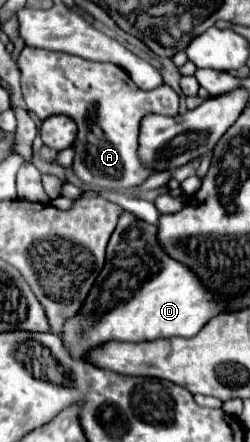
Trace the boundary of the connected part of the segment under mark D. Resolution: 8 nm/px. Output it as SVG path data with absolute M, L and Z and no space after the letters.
M124 213L118 221L116 231L110 237L108 251L106 251L106 263L102 271L98 273L98 279L94 281L94 287L90 289L84 307L72 317L66 319L60 339L76 361L86 361L86 353L90 349L98 349L110 341L156 341L160 337L192 337L196 335L214 315L222 313L226 307L218 303L218 299L202 287L198 277L184 267L182 263L170 259L156 241L156 227L140 221L132 213Z

